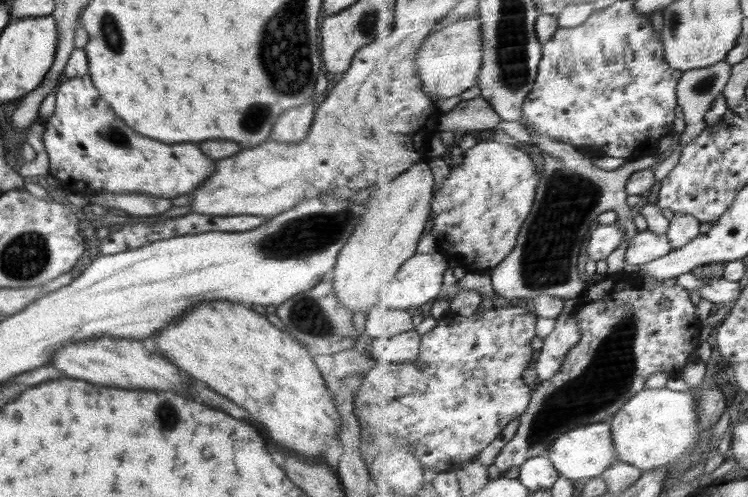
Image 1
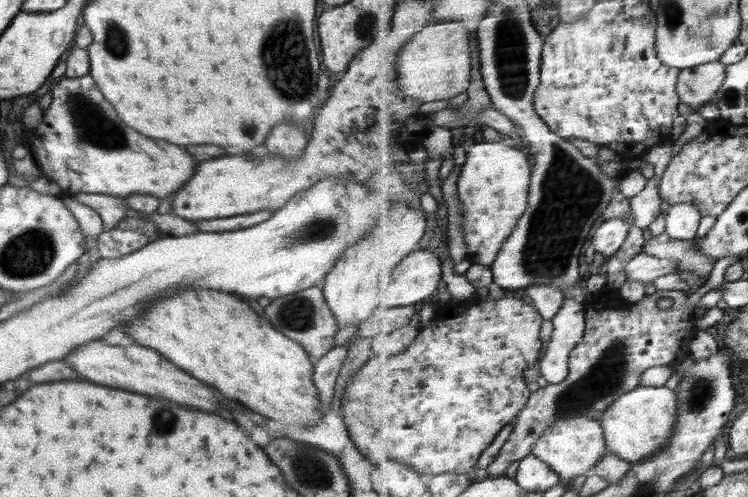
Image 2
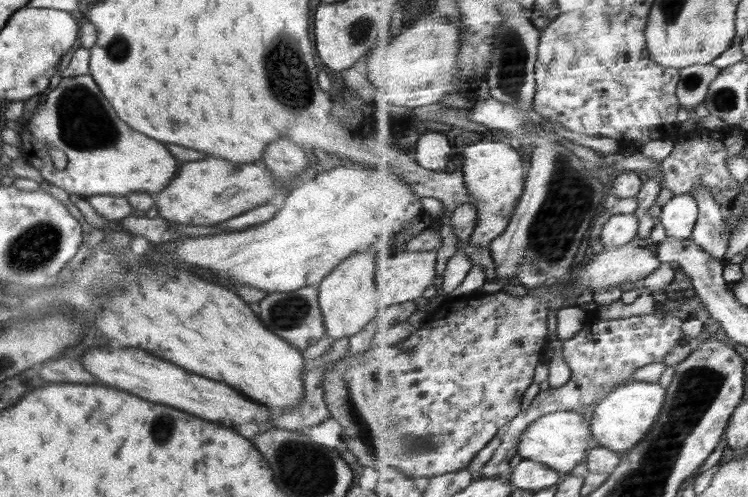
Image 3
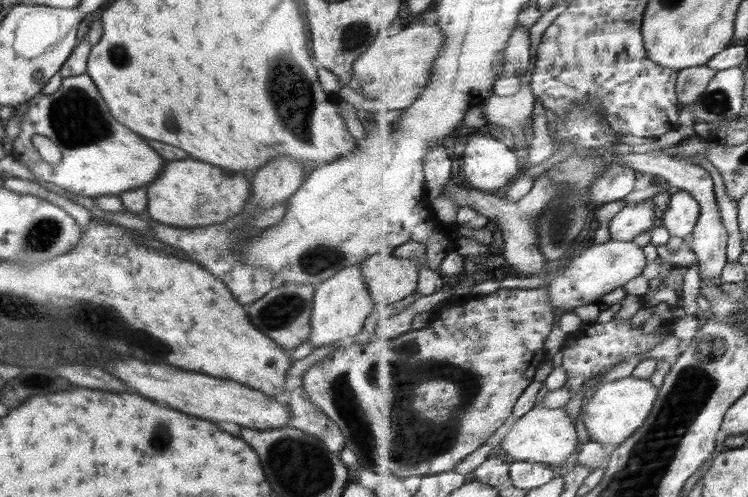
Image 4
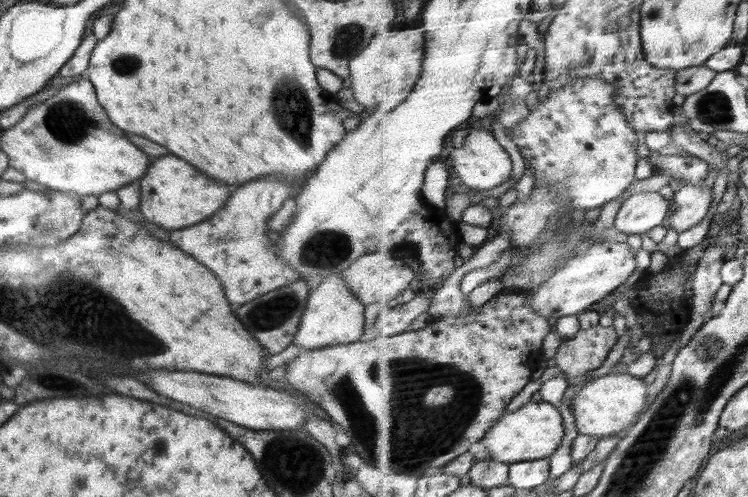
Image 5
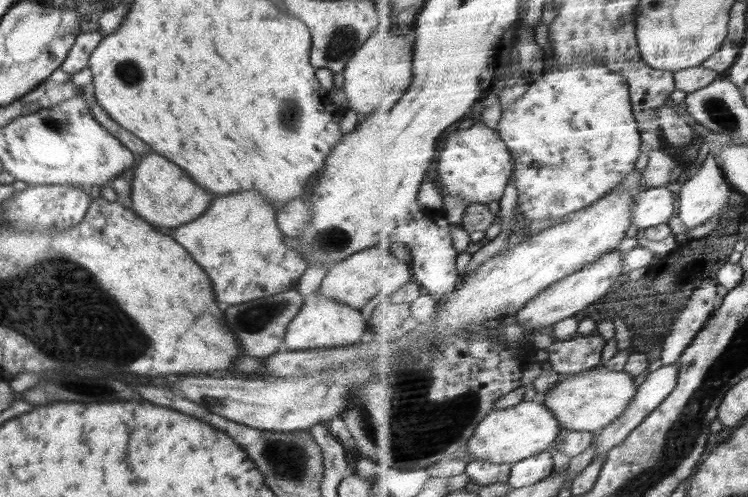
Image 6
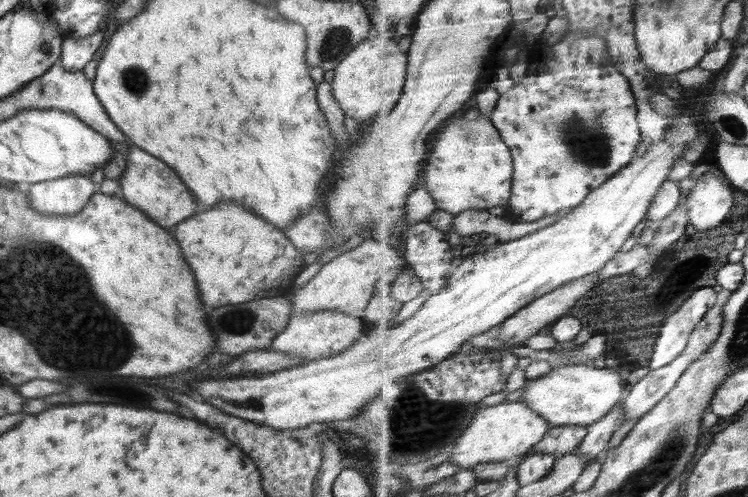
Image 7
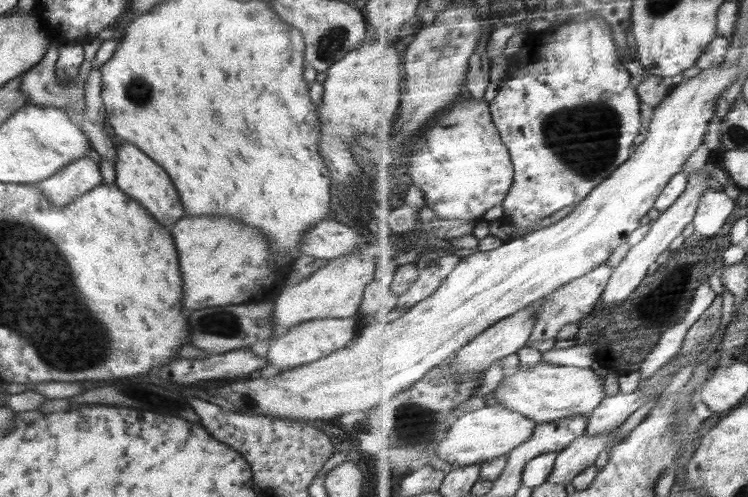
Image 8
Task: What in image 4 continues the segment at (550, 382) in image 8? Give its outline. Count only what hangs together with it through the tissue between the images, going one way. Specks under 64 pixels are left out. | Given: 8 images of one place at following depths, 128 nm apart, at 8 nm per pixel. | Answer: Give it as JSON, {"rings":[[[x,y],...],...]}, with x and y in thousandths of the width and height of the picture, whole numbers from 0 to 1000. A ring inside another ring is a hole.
{"rings":[[[846,755],[801,777],[801,785],[787,805],[789,811],[783,815],[779,833],[789,885],[826,897],[840,887],[858,855],[864,853],[882,789],[882,781],[877,781],[869,763],[852,761]]]}

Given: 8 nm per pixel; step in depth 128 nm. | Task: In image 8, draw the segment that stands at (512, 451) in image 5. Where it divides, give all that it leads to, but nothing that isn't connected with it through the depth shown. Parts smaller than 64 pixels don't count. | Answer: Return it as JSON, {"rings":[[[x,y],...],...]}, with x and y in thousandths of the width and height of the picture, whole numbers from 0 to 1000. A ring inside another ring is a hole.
{"rings":[[[671,811],[659,817],[650,813],[646,821],[618,833],[618,841],[610,841],[604,861],[587,885],[584,909],[587,920],[606,936],[607,944],[648,932],[680,915],[703,891],[717,869],[719,853],[719,847],[706,841],[698,829],[682,825]]]}

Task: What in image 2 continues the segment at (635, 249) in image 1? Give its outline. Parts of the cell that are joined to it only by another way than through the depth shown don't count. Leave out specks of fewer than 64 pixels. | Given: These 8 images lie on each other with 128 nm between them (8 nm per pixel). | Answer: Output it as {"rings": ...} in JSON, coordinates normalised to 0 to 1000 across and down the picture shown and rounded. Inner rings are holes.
{"rings":[[[892,469],[870,479],[862,493],[860,509],[882,521],[904,523],[909,545],[929,545],[944,561],[949,559],[961,527],[955,515],[940,511],[929,481],[896,481]]]}

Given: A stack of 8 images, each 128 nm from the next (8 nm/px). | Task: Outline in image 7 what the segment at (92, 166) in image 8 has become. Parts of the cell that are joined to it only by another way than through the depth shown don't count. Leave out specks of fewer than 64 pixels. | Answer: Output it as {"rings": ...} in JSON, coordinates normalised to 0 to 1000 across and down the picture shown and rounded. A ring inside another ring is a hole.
{"rings":[[[88,352],[71,364],[49,366],[36,384],[40,412],[75,437],[96,435],[115,412],[128,386],[120,352]]]}

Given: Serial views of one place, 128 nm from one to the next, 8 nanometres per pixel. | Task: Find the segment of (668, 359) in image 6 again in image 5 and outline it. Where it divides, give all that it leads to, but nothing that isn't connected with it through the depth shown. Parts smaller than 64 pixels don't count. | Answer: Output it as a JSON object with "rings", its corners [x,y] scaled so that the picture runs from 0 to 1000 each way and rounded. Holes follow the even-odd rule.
{"rings":[[[957,477],[929,553],[924,644],[906,688],[902,690],[908,706],[917,700],[928,684],[928,676],[948,648],[944,644],[944,632],[955,620],[957,592],[965,579],[965,571],[969,571],[964,549],[972,523],[968,519],[968,503],[957,495],[956,483],[959,483]]]}

